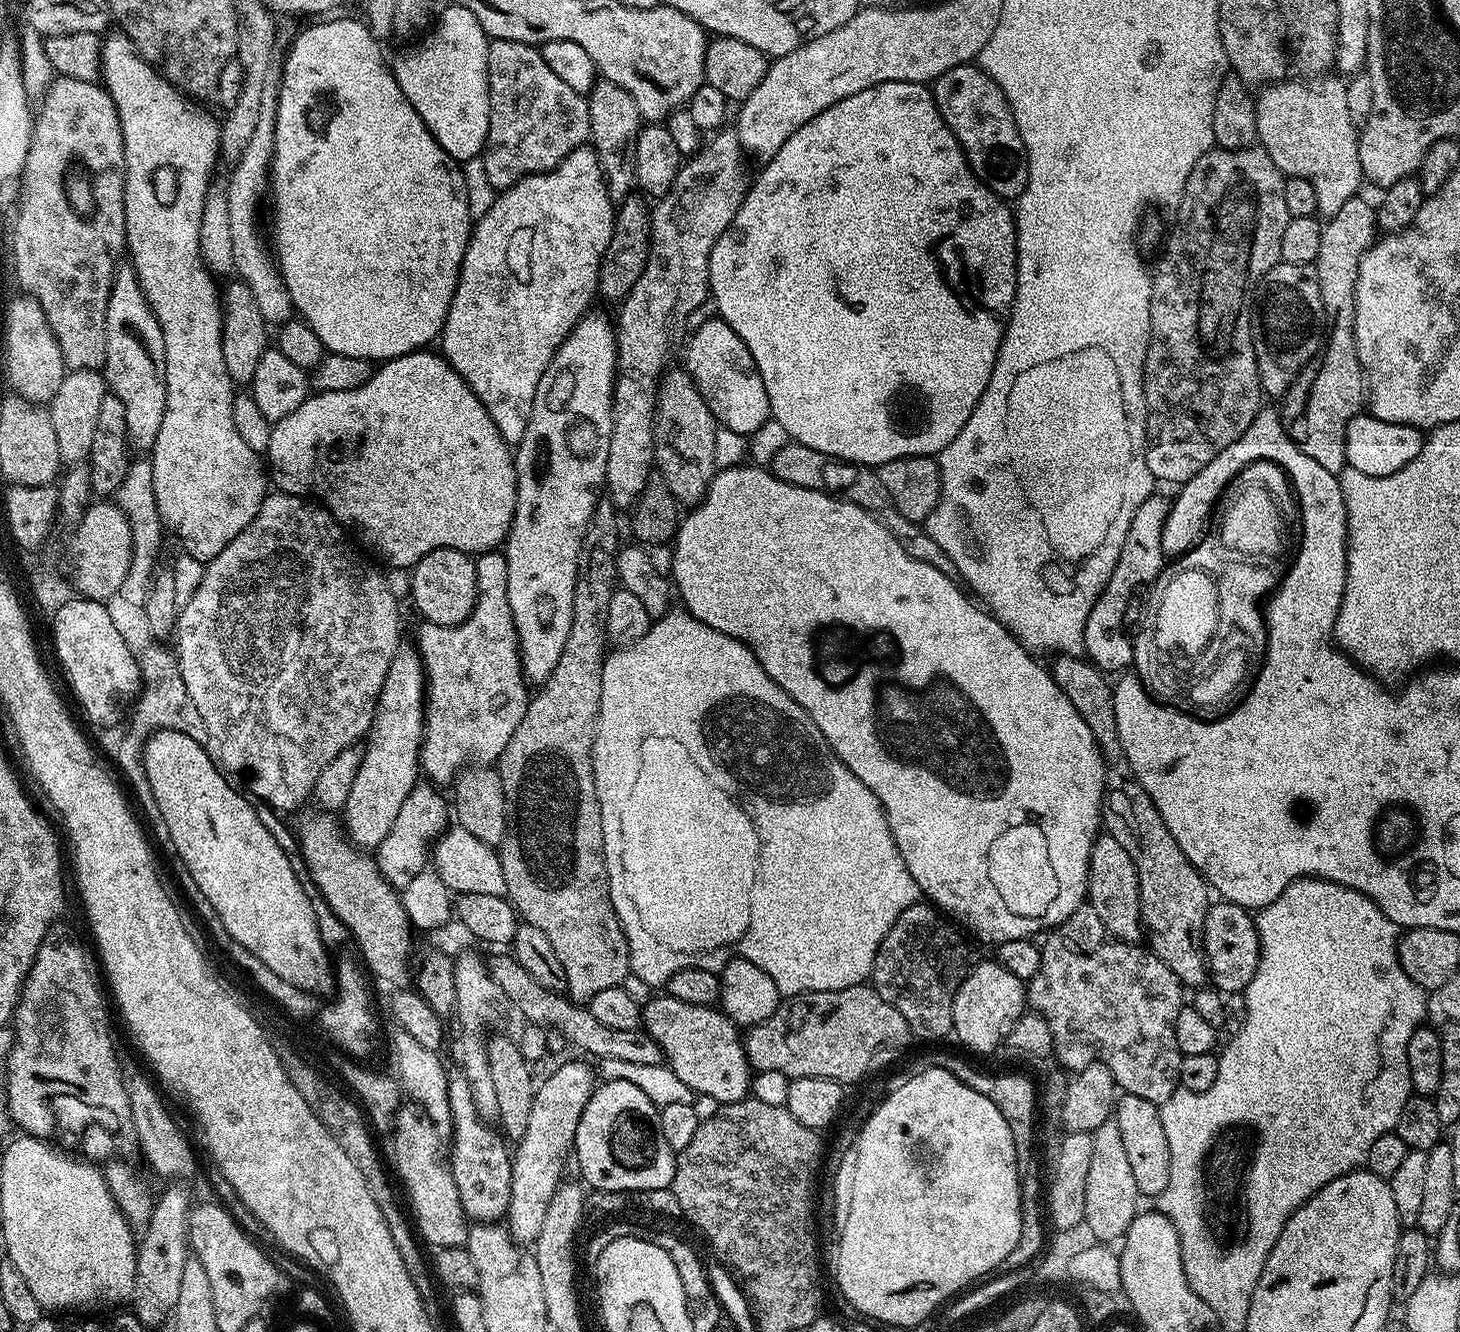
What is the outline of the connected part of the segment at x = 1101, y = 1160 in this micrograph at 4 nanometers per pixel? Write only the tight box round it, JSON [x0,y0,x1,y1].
[1083,1118,1142,1236]

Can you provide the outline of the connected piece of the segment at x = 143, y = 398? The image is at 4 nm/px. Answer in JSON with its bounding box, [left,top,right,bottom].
[102,266,166,454]

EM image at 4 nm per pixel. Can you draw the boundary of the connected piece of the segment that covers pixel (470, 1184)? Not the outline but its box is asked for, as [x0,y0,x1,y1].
[448,1074,512,1222]

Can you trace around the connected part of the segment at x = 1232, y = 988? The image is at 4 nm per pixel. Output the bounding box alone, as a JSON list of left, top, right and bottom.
[1204,902,1260,993]

